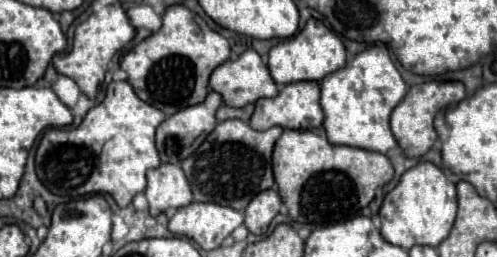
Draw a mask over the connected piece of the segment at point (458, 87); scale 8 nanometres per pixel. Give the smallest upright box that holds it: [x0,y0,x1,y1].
[390,80,466,158]

